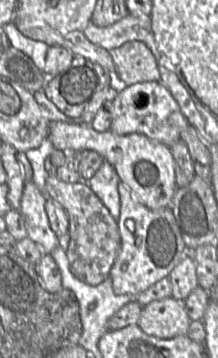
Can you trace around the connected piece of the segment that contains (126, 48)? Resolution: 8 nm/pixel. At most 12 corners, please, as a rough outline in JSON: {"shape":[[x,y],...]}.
{"shape":[[142,41],[108,50],[121,86],[160,81]]}

